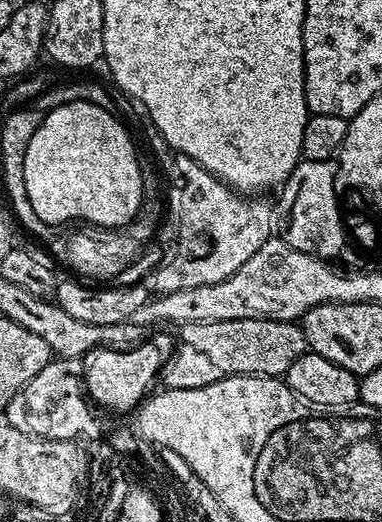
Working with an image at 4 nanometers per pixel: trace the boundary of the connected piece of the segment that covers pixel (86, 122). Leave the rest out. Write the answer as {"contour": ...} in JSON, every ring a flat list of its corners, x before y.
{"contour":[[75,101,67,103,65,106,55,107,54,110,46,112,39,124,39,129,31,136,26,151,26,158,23,159,23,179,26,180,27,196,31,199,31,207,34,208,34,215,41,223,46,225,61,225,64,221,90,221,88,224,93,227,125,227,133,221,142,211,142,202,147,197,147,190,144,179,140,177,139,163,137,157,138,147,133,146,133,141,129,138,129,133,116,121,114,114,103,107,97,107,89,102]]}

